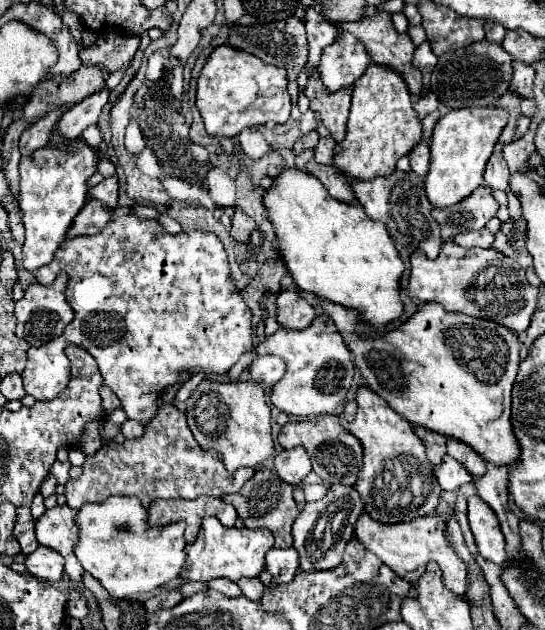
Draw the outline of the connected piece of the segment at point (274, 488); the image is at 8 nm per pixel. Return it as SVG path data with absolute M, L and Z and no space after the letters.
M268 468L256 470L256 474L244 484L244 488L240 492L226 494L222 500L236 508L236 512L242 518L246 528L268 528L276 538L276 542L274 542L276 548L290 548L292 546L292 534L290 534L292 522L300 514L300 508L298 508L296 500L292 498L292 486L276 476L272 478Z

